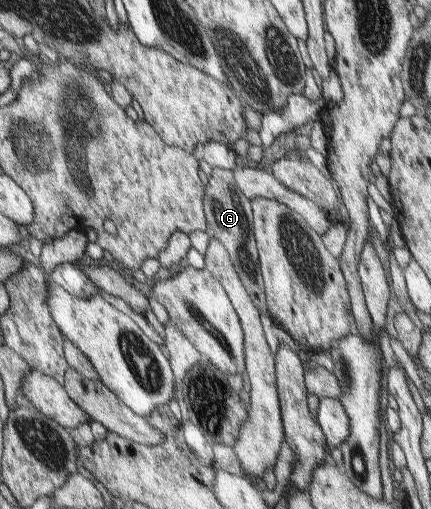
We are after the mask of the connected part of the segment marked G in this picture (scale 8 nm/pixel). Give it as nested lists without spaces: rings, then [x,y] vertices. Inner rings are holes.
[[[212,167],[208,177],[208,188],[204,188],[204,212],[208,212],[208,228],[204,232],[208,238],[216,238],[226,250],[244,290],[256,306],[258,312],[264,312],[264,294],[262,294],[262,278],[258,264],[258,251],[252,236],[252,209],[250,200],[234,187],[232,171]]]

